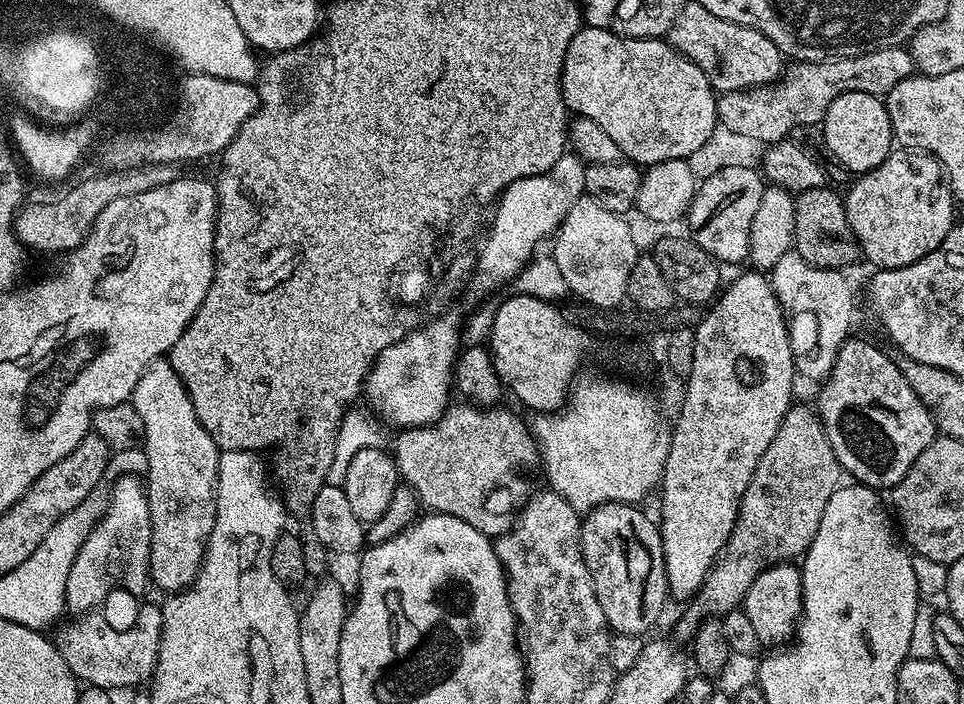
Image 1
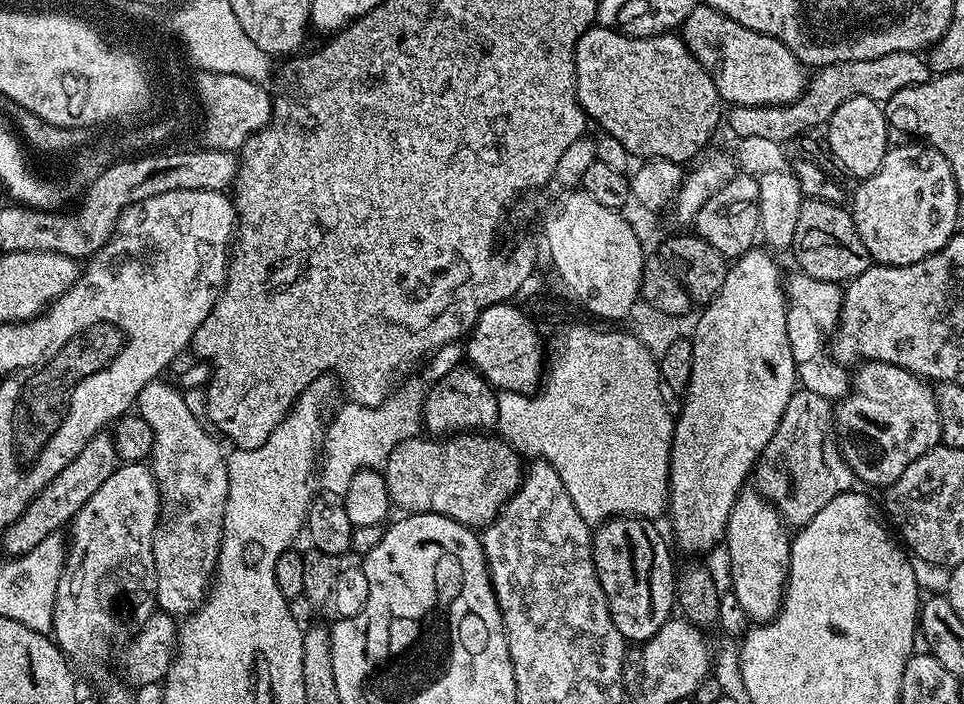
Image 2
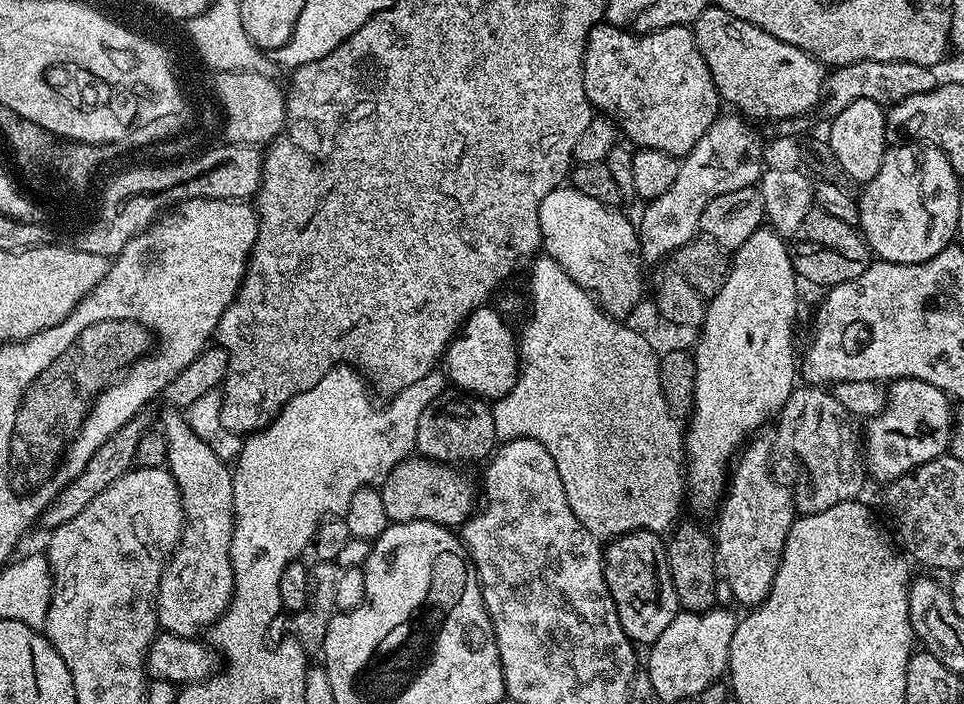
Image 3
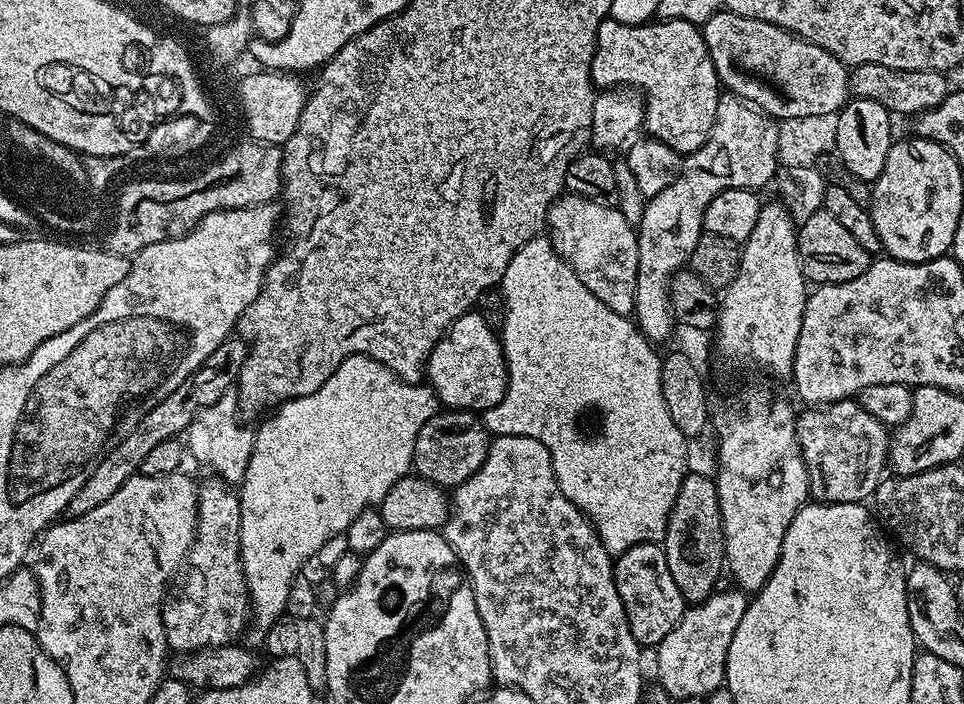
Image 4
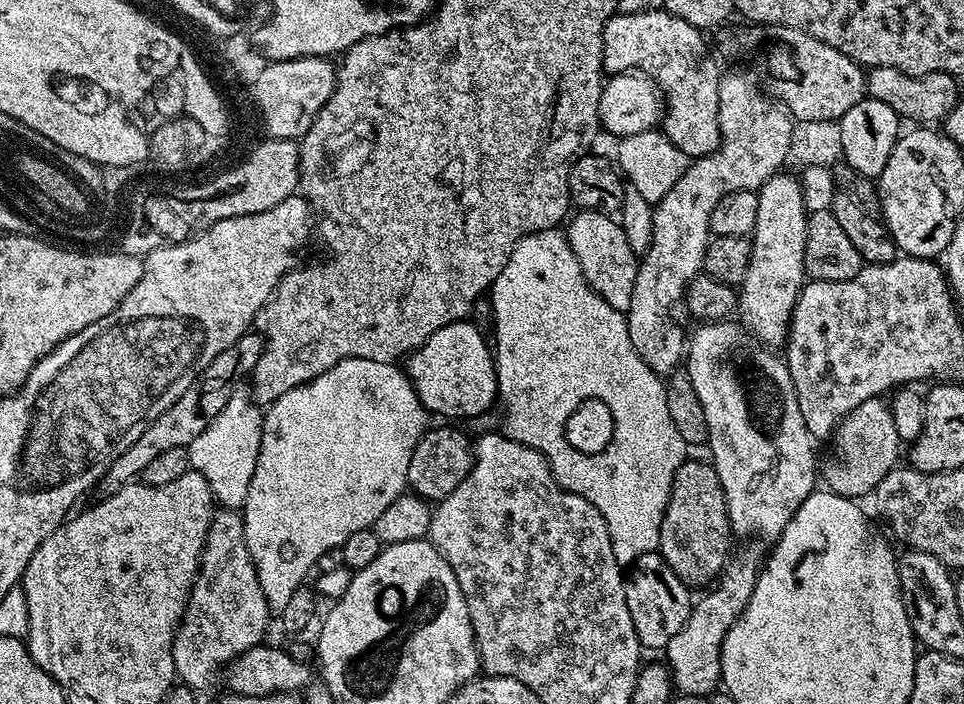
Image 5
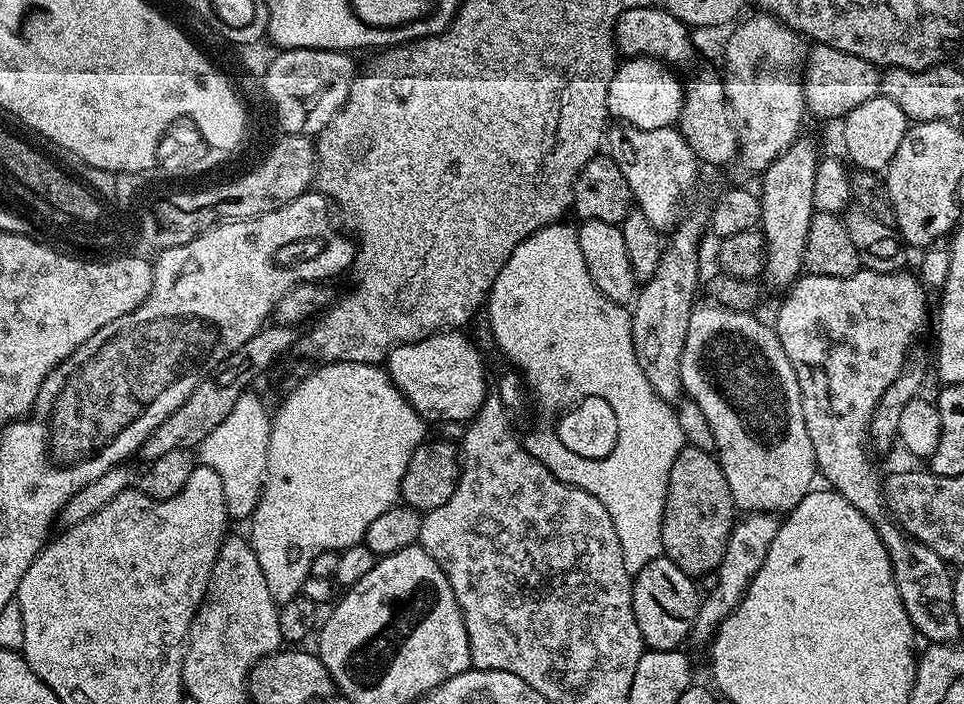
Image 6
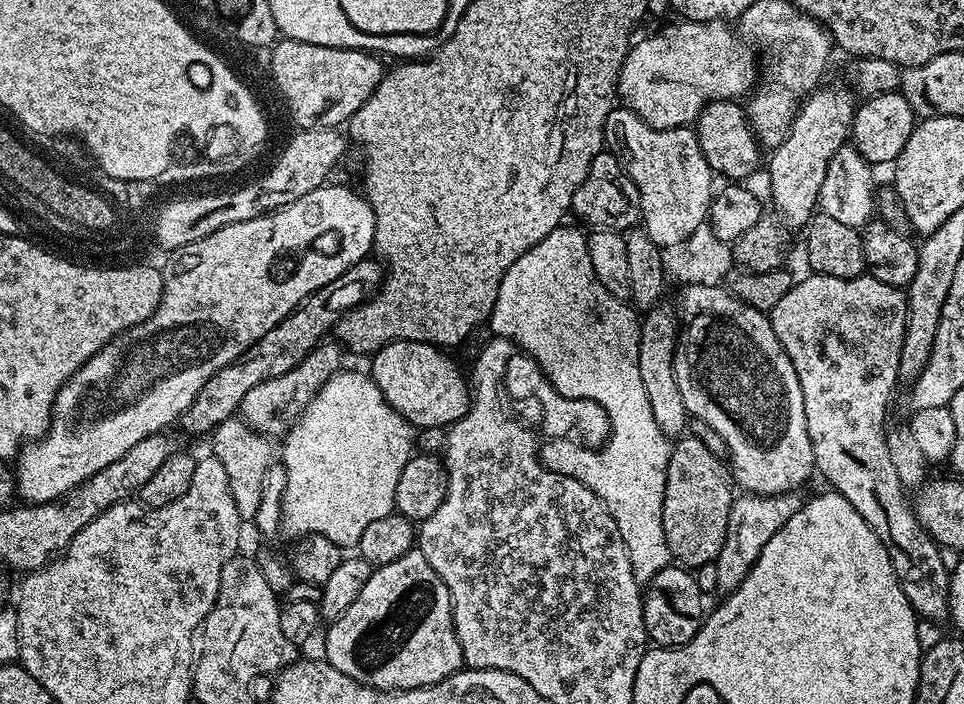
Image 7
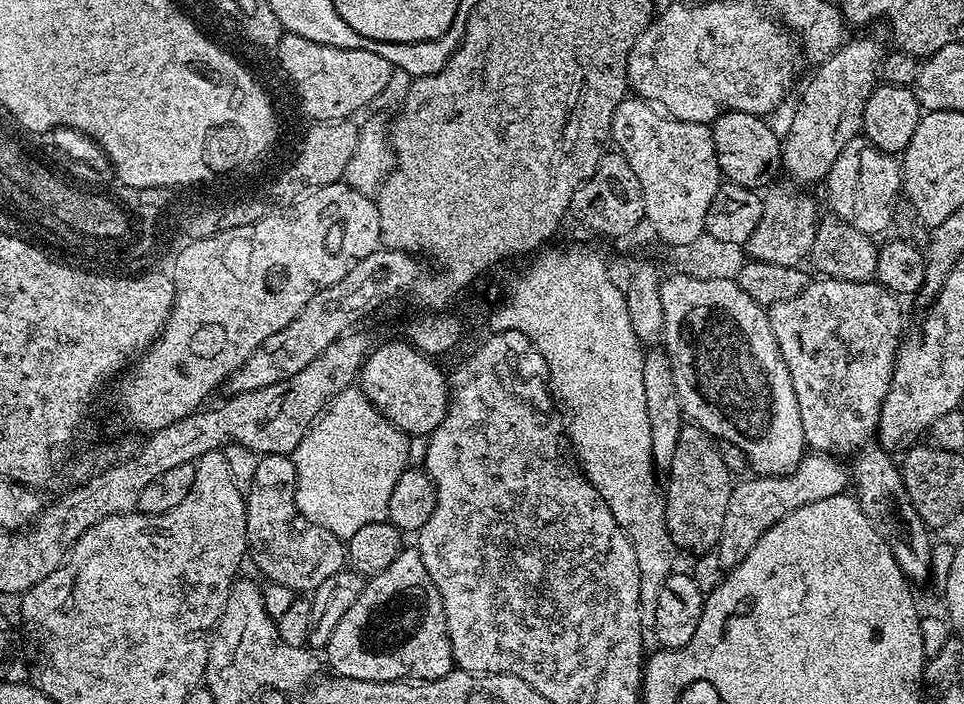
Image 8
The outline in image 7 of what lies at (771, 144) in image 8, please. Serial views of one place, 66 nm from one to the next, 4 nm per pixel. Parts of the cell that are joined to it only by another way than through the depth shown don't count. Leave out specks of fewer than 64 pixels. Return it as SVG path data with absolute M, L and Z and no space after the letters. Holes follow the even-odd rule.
M710 101L696 119L694 131L698 138L698 146L702 146L702 154L717 177L725 176L723 179L728 182L744 182L747 181L747 176L755 174L759 164L761 167L762 145L748 122L747 111L737 101Z

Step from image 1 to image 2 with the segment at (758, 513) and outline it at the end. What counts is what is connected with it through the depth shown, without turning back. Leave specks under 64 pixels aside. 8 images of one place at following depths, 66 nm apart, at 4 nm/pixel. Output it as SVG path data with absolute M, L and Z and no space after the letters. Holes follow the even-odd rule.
M803 387L793 392L790 402L786 402L786 414L782 414L782 422L774 430L774 438L770 438L754 469L754 487L776 505L785 525L796 530L809 524L826 502L853 491L852 468L840 452L836 435L833 401Z

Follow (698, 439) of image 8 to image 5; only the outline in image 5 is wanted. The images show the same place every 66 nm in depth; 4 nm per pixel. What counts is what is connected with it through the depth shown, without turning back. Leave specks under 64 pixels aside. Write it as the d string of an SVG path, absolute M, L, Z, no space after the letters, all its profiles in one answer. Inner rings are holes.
M685 459L674 474L670 502L662 518L658 551L682 582L689 589L697 590L703 584L711 585L723 573L733 551L734 533L726 510L726 494L716 469L707 459L692 459Z

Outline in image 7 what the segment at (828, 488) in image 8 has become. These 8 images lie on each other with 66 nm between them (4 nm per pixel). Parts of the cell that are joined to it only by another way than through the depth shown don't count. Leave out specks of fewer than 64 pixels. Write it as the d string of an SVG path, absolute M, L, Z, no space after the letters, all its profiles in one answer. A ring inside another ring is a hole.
M799 491L778 494L777 496L754 496L751 494L740 494L733 499L730 510L730 522L726 526L726 542L718 554L715 566L718 572L717 593L727 594L733 592L737 586L750 574L754 562L758 562L758 556L762 554L762 546L786 526L794 514L798 514L802 503Z

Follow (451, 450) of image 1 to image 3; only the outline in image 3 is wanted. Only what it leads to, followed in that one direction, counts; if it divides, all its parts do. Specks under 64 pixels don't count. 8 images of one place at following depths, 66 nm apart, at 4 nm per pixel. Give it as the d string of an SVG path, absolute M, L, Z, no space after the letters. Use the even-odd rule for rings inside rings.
M409 458L394 466L378 488L389 521L401 524L421 520L441 524L443 528L459 529L472 516L478 504L478 492L472 489L471 478L463 476L459 470L451 463L425 458Z

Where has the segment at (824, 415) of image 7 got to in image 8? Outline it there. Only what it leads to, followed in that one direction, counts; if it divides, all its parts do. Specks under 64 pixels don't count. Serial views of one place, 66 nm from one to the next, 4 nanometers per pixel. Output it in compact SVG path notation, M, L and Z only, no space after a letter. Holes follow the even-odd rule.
M816 278L804 287L798 298L778 302L767 309L770 330L774 330L778 350L782 350L782 358L790 370L790 382L794 382L804 443L812 452L845 458L851 452L870 447L877 439L882 402L890 390L896 353L905 335L900 304L895 294L875 282ZM879 446L868 448L856 456L856 461L850 464L850 480L856 489L854 495L859 501L860 509L870 518L874 530L882 534L886 546L890 546L890 554L898 562L902 574L913 585L919 586L925 579L931 577L931 552L933 541L930 539L930 529L922 522L914 502L910 502L910 494L904 485L904 473L891 460L889 453Z

